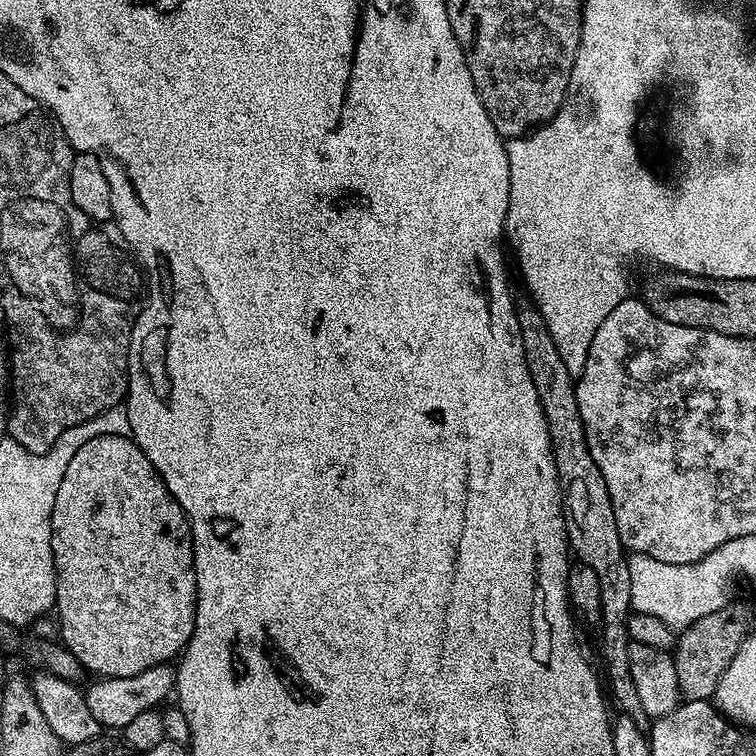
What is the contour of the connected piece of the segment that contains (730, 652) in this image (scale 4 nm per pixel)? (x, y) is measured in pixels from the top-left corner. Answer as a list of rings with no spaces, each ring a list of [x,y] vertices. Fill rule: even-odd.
[[[729,602],[724,607],[698,618],[690,627],[679,633],[680,641],[674,647],[678,686],[684,700],[711,701],[716,694],[716,687],[734,654],[742,646],[748,633],[753,631],[752,612],[744,604]]]

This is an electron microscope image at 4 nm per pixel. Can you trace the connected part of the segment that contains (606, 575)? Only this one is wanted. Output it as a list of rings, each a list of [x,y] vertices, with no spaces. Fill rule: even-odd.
[[[521,303],[516,310],[518,326],[522,330],[524,365],[526,370],[530,370],[530,382],[534,382],[534,390],[538,390],[542,414],[546,418],[550,434],[560,494],[564,501],[564,525],[568,535],[568,547],[571,555],[579,563],[590,566],[590,570],[594,570],[594,575],[598,577],[600,591],[598,616],[599,619],[604,619],[604,637],[600,640],[600,654],[604,658],[603,675],[606,677],[606,688],[611,699],[612,696],[616,699],[619,711],[629,716],[636,724],[643,725],[646,717],[642,710],[642,702],[638,698],[638,690],[634,690],[634,678],[630,674],[628,661],[630,637],[627,620],[632,612],[628,556],[618,534],[618,526],[614,522],[614,506],[610,502],[606,478],[602,478],[602,470],[598,470],[586,446],[586,430],[582,426],[582,414],[578,410],[576,397],[576,380],[570,374],[570,370],[566,370],[566,362],[562,362],[562,354],[558,354],[558,346],[554,346],[554,338],[550,338],[550,330],[542,314],[537,310],[535,303],[527,303],[524,305]]]

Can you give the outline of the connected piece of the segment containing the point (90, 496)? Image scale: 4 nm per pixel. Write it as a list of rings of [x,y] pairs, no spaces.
[[[99,436],[98,438],[90,438],[80,448],[76,449],[76,453],[70,458],[70,466],[66,466],[66,470],[62,474],[62,482],[58,486],[58,494],[54,498],[54,510],[52,511],[52,553],[54,554],[54,562],[56,563],[56,606],[54,616],[60,619],[60,636],[65,648],[70,650],[70,654],[74,654],[74,658],[78,658],[81,669],[85,673],[93,672],[91,675],[96,678],[105,676],[133,676],[142,670],[146,670],[150,666],[158,666],[159,664],[167,664],[175,661],[177,657],[183,653],[184,647],[188,645],[188,640],[192,636],[194,630],[194,622],[196,621],[196,567],[192,565],[192,530],[188,515],[182,510],[182,506],[172,495],[164,480],[154,470],[154,466],[150,462],[150,458],[146,458],[146,454],[137,446],[128,436]]]

